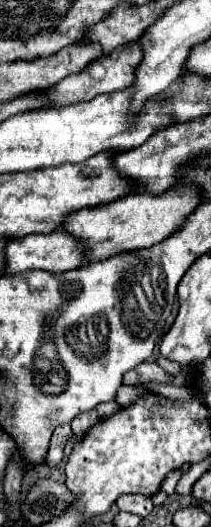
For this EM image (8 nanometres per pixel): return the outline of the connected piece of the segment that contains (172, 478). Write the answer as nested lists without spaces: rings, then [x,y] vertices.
[[[180,469],[170,471],[170,473],[166,475],[164,483],[162,483],[162,491],[166,491],[168,495],[174,495],[174,487],[176,487],[176,483],[178,483],[178,479],[180,479],[180,477],[182,477],[182,471],[180,471]]]

